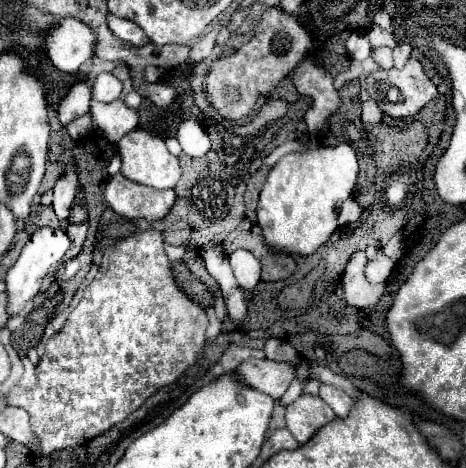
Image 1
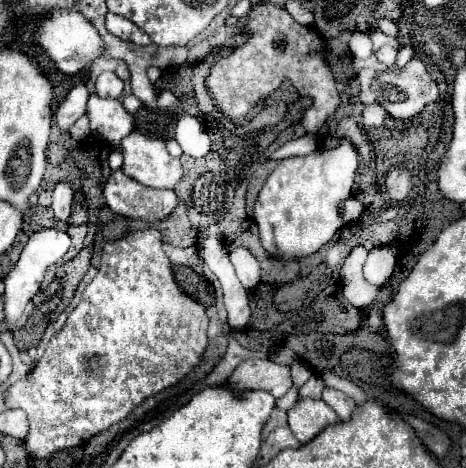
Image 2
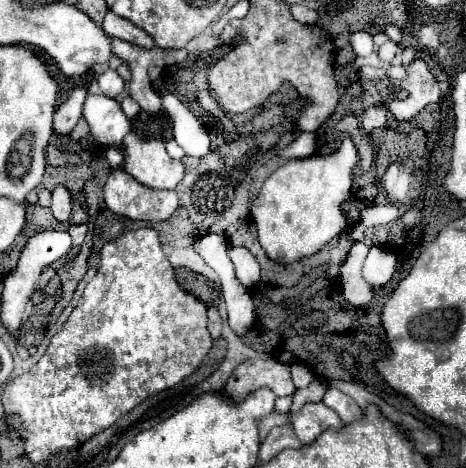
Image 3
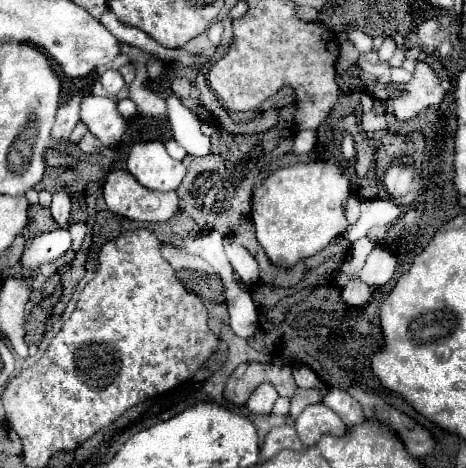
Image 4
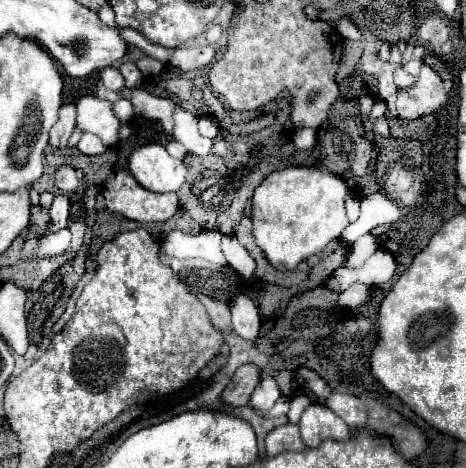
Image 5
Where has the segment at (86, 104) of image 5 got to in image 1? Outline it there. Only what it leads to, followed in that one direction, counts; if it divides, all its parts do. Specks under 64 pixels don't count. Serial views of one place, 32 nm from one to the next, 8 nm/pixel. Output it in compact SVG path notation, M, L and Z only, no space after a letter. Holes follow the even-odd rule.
M114 100L110 104L92 102L90 114L94 118L94 128L100 130L112 144L116 144L126 132L134 130L140 122L138 110L130 108L124 100Z

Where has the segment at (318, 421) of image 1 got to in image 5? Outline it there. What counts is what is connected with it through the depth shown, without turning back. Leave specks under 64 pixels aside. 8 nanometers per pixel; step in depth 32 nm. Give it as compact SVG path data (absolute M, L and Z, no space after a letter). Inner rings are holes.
M324 404L308 406L300 416L298 428L308 448L316 448L324 438L348 440L350 436L350 428L344 424L344 420Z

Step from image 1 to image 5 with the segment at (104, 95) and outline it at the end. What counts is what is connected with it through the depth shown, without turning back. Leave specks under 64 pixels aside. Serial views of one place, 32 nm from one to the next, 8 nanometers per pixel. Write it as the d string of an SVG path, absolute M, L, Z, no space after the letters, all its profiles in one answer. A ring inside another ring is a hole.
M104 68L100 74L100 80L110 92L120 92L124 88L124 78L116 68Z

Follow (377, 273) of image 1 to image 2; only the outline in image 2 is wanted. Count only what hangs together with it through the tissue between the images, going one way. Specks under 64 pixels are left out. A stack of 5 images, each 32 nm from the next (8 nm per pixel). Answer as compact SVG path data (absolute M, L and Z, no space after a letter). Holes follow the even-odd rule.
M376 248L374 254L368 256L368 262L364 264L364 276L368 278L368 282L382 286L392 276L394 264L396 258L390 252L386 252L386 248Z

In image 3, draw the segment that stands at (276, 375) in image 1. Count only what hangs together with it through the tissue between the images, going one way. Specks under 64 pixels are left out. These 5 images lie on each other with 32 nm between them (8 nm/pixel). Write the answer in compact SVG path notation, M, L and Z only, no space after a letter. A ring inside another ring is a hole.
M260 358L246 360L232 372L224 392L228 396L232 396L236 402L240 402L250 392L264 388L264 386L270 388L276 396L294 394L296 388L294 388L292 378L290 378L290 366L278 364L272 358L268 358L268 360L260 360Z

